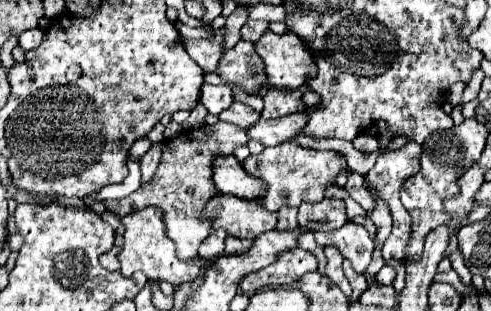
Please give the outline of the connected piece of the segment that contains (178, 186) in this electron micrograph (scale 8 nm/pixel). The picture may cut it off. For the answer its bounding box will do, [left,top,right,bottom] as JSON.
[103,120,247,260]

